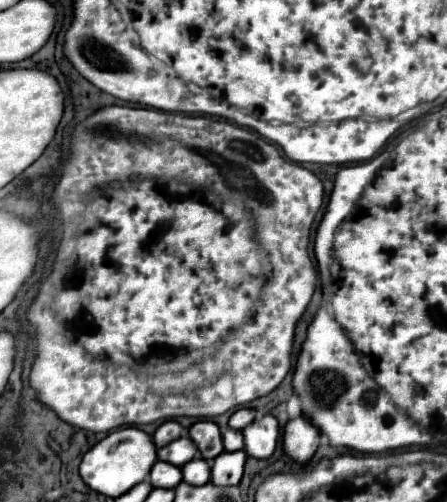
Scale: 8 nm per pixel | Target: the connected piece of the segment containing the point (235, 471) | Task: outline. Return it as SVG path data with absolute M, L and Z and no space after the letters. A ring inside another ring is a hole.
M224 451L212 461L212 483L214 485L238 485L244 475L246 453Z

